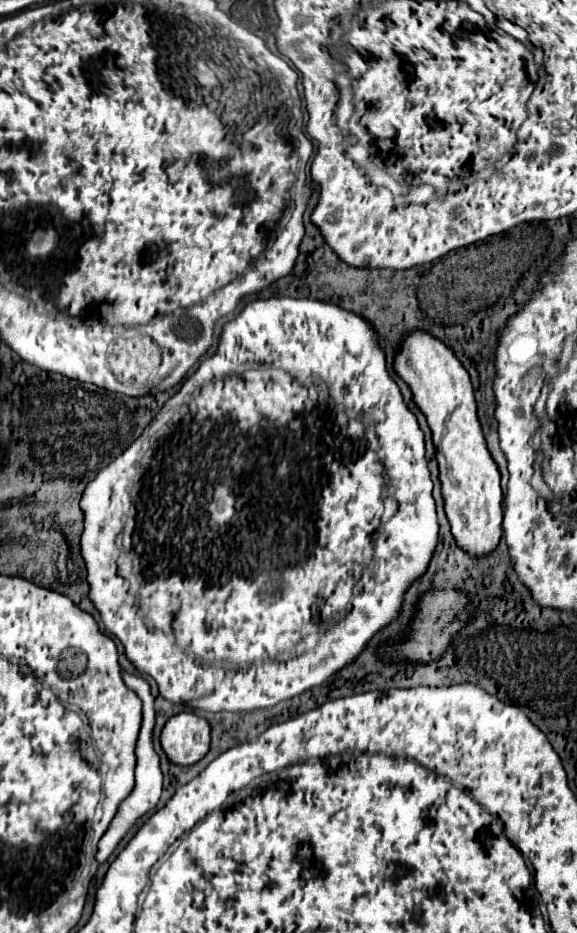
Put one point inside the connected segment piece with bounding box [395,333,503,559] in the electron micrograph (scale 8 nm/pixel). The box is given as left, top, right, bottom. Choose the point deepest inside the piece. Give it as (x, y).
(441, 388)

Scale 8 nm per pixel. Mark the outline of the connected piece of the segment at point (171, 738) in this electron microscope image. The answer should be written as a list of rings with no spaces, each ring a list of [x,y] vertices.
[[[193,713],[173,715],[161,731],[161,747],[175,765],[193,765],[209,751],[209,723]]]

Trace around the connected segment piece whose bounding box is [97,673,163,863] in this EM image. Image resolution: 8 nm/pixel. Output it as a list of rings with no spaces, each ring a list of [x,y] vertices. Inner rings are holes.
[[[125,673],[123,675],[125,679],[125,685],[137,693],[137,697],[143,701],[143,725],[141,725],[141,733],[139,733],[139,739],[137,739],[137,769],[135,769],[135,789],[131,791],[131,795],[123,801],[123,805],[119,805],[107,833],[101,837],[99,841],[99,853],[97,853],[97,859],[103,863],[117,847],[117,843],[123,839],[123,835],[127,833],[127,829],[137,821],[137,817],[145,815],[147,811],[151,811],[159,797],[161,797],[161,785],[163,785],[163,775],[161,775],[161,769],[159,769],[159,755],[155,753],[153,749],[153,727],[155,727],[155,709],[153,709],[153,697],[151,697],[151,691],[149,691],[149,683],[137,675],[129,675]]]

